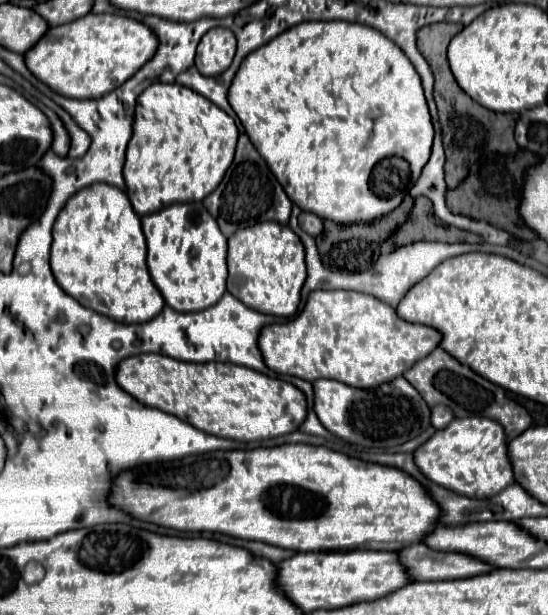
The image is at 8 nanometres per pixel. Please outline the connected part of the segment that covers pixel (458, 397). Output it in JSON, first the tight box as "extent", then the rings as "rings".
{"extent":[402,347,532,441],"rings":[[[436,347],[428,357],[420,359],[418,363],[414,363],[408,371],[404,371],[402,377],[422,395],[422,399],[430,407],[442,403],[442,405],[450,407],[456,417],[472,417],[472,413],[476,413],[480,417],[490,417],[492,421],[500,423],[504,427],[504,433],[506,433],[508,441],[518,437],[532,423],[530,413],[522,405],[518,405],[516,401],[508,399],[506,391],[502,387],[482,379],[472,369],[460,365],[458,361],[454,361],[454,357],[450,357],[440,347]]]}

